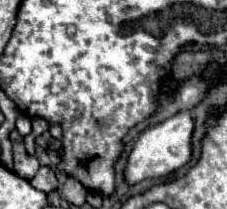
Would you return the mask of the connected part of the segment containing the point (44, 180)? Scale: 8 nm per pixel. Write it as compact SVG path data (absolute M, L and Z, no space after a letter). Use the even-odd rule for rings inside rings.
M40 167L38 173L30 179L30 183L32 183L36 189L44 191L44 193L52 193L52 191L56 191L56 187L58 187L58 179L56 179L56 175L54 175L54 171L52 171L50 167Z

